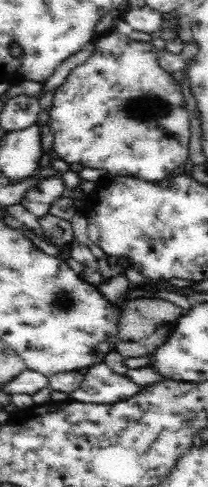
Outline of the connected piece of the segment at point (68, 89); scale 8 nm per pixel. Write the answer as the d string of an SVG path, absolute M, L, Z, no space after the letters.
M112 27L96 35L90 46L92 53L90 56L77 67L73 68L63 83L56 87L53 91L52 104L48 109L48 125L53 135L52 151L58 154L58 158L66 163L75 163L82 168L93 168L93 170L105 170L108 176L130 176L137 177L149 182L156 182L165 178L173 168L185 163L188 156L188 142L190 137L190 120L188 110L185 110L183 100L183 88L180 83L175 82L171 74L165 72L158 63L159 51L155 49L149 42L135 41L117 31L116 27Z

